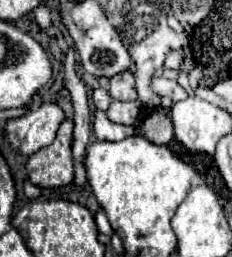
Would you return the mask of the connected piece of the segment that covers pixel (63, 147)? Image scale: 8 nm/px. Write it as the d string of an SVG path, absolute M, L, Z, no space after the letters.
M64 120L60 124L56 140L28 158L26 170L28 170L28 178L32 184L40 188L58 188L58 186L72 184L74 180L72 130L74 130L74 122Z

